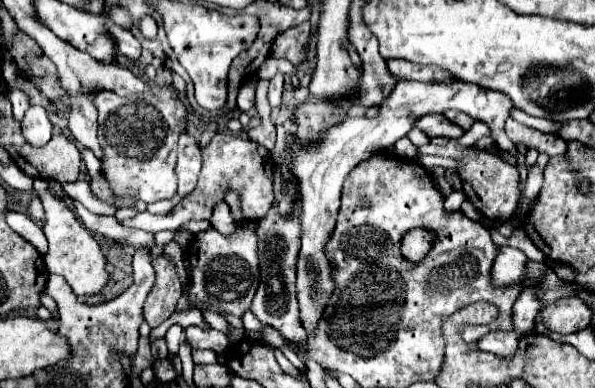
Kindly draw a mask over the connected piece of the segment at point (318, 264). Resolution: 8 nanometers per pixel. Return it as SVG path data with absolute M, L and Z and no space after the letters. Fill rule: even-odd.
M453 78L449 82L399 82L393 88L393 92L385 98L385 102L379 106L377 116L345 118L341 126L333 126L333 130L325 134L325 146L321 146L321 150L313 150L313 154L297 154L297 150L289 150L289 166L293 166L301 184L301 192L303 192L301 194L303 196L303 214L301 214L303 236L301 236L301 252L297 260L297 296L299 296L301 320L307 332L313 332L313 326L317 326L321 306L325 306L325 302L329 300L329 294L333 292L333 280L329 278L329 260L325 258L323 248L337 220L341 186L345 182L345 176L361 160L367 160L375 152L381 152L383 148L393 146L399 138L407 136L409 130L413 128L413 122L421 118L421 114L445 112L449 108L461 110L469 114L471 118L485 122L493 132L495 144L501 146L501 150L507 150L513 156L517 156L517 162L523 164L525 156L519 154L515 144L505 136L505 120L509 118L509 110L513 108L509 102L509 96L503 92L483 88L479 84L463 82L459 78Z

